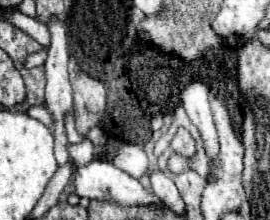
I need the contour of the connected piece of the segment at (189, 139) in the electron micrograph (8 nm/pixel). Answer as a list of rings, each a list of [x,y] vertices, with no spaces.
[[[179,128],[179,138],[175,138],[173,142],[177,146],[173,150],[179,150],[179,154],[187,154],[187,156],[195,154],[195,140],[193,140],[193,136],[185,128]]]

